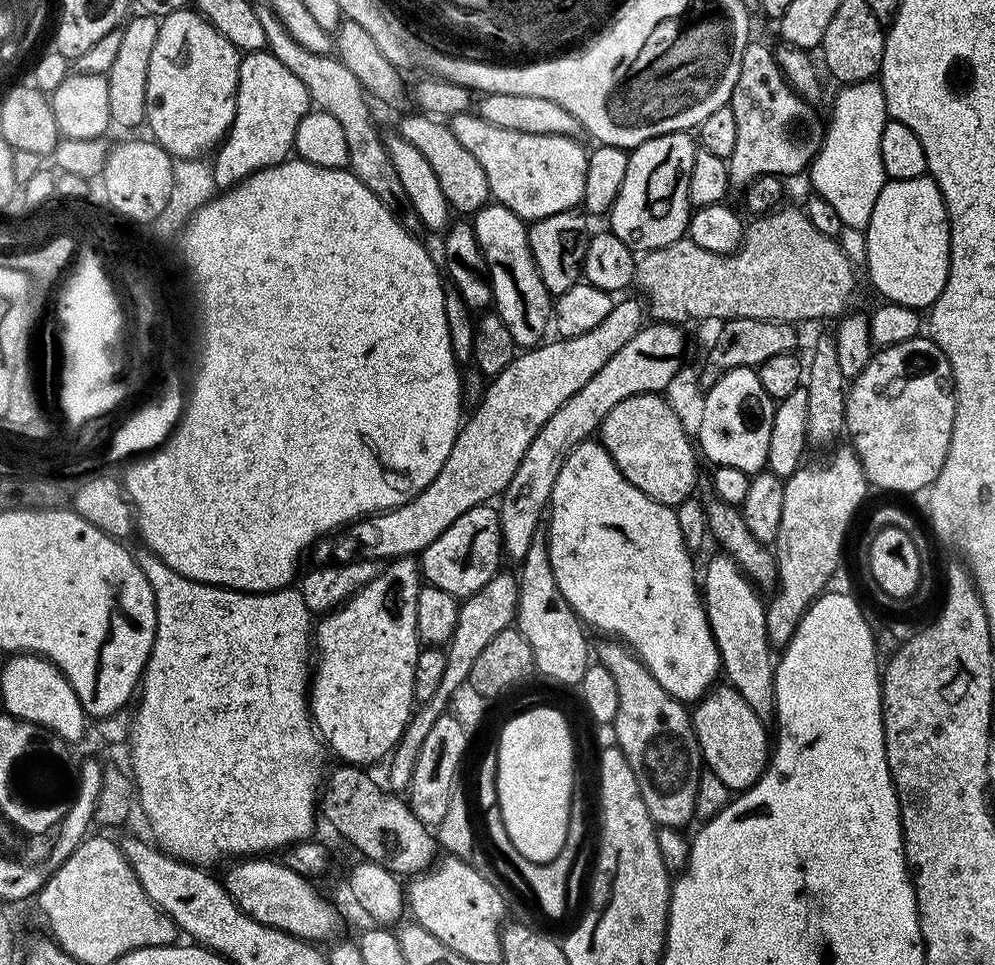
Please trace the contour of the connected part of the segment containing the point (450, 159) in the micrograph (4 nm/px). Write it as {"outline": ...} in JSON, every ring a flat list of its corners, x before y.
{"outline":[[427,114,415,115,401,118,398,135,417,148,430,166,434,166,434,174,438,174,438,182,442,185,442,194,446,194,449,209,453,213,460,212,456,214,474,214,489,203,492,194,490,182,486,182,486,170,482,170,474,154,470,154,470,150,466,150,466,146,454,138,451,127,443,119]]}

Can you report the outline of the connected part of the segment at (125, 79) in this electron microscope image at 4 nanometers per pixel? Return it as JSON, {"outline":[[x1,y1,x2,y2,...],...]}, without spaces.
{"outline":[[147,14,134,16,120,28,122,42,119,43,118,54,106,73,110,90,110,118,112,124,120,128,136,128,145,123,146,74,150,70,150,54,154,50,154,41,158,39,160,29,157,17]]}

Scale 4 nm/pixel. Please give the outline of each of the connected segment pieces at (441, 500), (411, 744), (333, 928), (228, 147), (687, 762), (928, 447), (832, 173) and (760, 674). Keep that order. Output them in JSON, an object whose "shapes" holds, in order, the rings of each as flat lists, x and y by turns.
{"shapes":[[[617,299,610,314,606,314,606,318,602,318,602,322,598,322,598,326,586,334,552,338,552,341,549,339,534,348,521,351,510,362,510,366,502,370,502,374,491,377,484,389,482,402,471,409,472,417,469,420,467,417,461,423,460,432,450,450,450,458,446,458,434,482,430,482,430,486,402,506,389,508,386,512,373,512,371,516,354,520,327,536,321,536,310,549,310,556,316,559,315,563,321,566,350,563,352,560,387,562,398,556,416,556,430,546,430,542,434,542,434,538,438,538,438,534,442,534,450,522,462,518,466,510,474,510,474,506,495,501,506,490,510,478,514,478,518,462,522,462,522,454,526,454,526,446,530,446,534,434,546,426,550,414,554,414,562,402,578,394,578,390,582,390,582,386,586,386,586,382,590,382,590,378,594,378,594,374,598,374,598,370,602,370,602,366,606,366,606,362,610,362,610,358,614,358,614,354,618,354,618,350,622,350,622,346,626,346,626,342,630,342,630,338,634,338,634,334,644,327,646,308,639,299,636,300]],[[501,570,486,586,482,586,482,590,472,596,465,597,465,600,461,603,454,634,445,649,447,654,445,673,442,674,442,679,438,682,434,694,424,700,413,711,413,716,409,720,402,738,393,748,389,757,388,780,391,784,389,787,393,791,402,792,407,789,409,782,412,780,414,766,417,764,417,756,421,752,426,735,430,734,430,729,438,718,447,713,449,709,447,706,458,688,467,683,474,661,481,651,486,648,486,643,515,623,519,592,519,579,513,573,511,575,507,570]],[[240,858,228,868,228,873,222,876,222,883,230,894,232,901,250,918,262,922,267,928,277,928,283,932,289,932,299,940,309,942,321,942,320,940,331,941,336,931,340,928,340,912,327,900,320,896,320,892,315,888,313,881,306,876,299,876,294,870,287,868,276,858]],[[267,50,247,53,240,61,234,122,228,129,227,136,215,149,216,160,211,161,217,189,235,188,247,176,261,172,264,168,273,168,275,164,282,164,289,159,296,146,298,122,302,122,308,111,310,111,310,101,306,86,302,86,301,80,291,70,286,70,286,66,282,66,282,62,278,62,278,58,274,58]],[[616,638,601,640,604,641,594,648,595,659,610,670,618,686,618,714,610,725,610,731,616,735,615,747,622,750,630,770,634,770,642,802,646,802,652,823,665,828,687,829,687,824,693,823,696,815,702,771,700,743,694,734,689,709,658,686,654,674,650,674,631,648]],[[915,338,898,342,897,345,881,347,873,355,871,362,866,366,866,370,862,370,862,374,858,374,855,380,851,381,847,393,848,401,844,415,846,432,847,435,852,435,851,447,855,448,856,456,862,462,864,473,868,476,869,485,876,487,877,484,878,487,885,488,888,492,916,492,919,488,927,489,931,486,942,470,942,462,946,462,946,454,950,450,950,438,954,430,954,414,956,413,956,389,952,382,952,367,946,358,946,354,942,354,940,347,931,338]],[[879,81,843,85,832,108,832,122,825,129,824,139,809,165,808,175,817,195,838,213,843,227,867,229,874,203,887,184,882,163,882,131,890,117,886,110,885,94]],[[717,554,708,565,702,568,702,599,704,613,708,616,708,625,720,655,723,679,742,698,746,698,750,710,758,714,761,720,773,719,776,711,776,670,774,667,774,649,768,643,766,634,766,604,755,584,748,575,728,556]]]}

